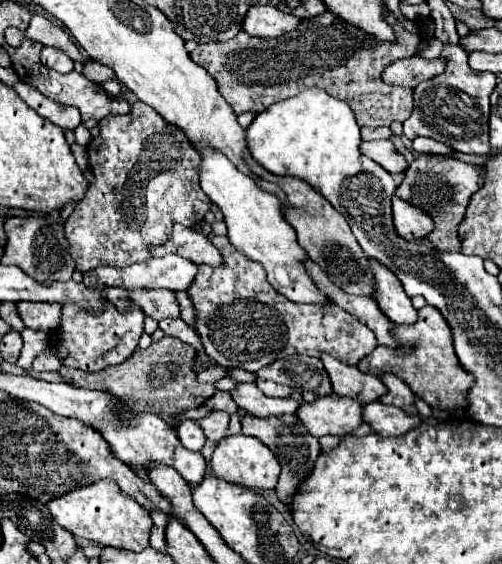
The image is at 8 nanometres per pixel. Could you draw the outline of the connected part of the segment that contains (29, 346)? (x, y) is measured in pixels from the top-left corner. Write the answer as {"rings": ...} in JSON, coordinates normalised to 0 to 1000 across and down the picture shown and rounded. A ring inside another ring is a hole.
{"rings":[[[48,582],[44,603],[48,603],[48,617],[44,617],[44,628],[40,628],[32,649],[48,652],[48,656],[60,656],[64,652],[64,638],[80,624],[88,624],[96,617],[96,592],[92,589],[72,589],[72,585]]]}

